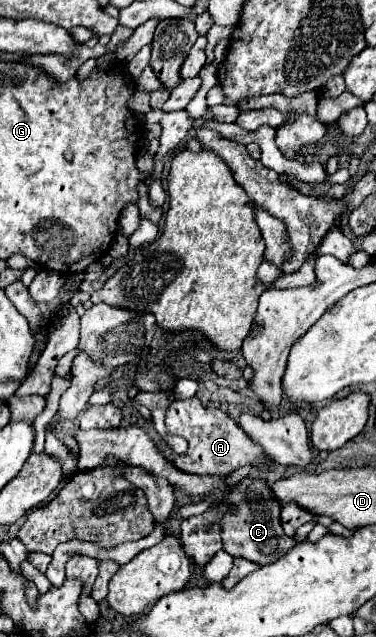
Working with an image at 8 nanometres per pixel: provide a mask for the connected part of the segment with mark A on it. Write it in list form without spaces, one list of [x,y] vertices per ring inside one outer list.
[[[197,396],[187,398],[187,400],[173,400],[167,408],[165,414],[165,428],[169,434],[183,436],[189,442],[189,448],[185,454],[175,454],[169,444],[159,438],[157,450],[181,472],[187,474],[227,474],[235,472],[237,468],[245,464],[255,464],[255,466],[265,466],[271,460],[259,452],[259,446],[251,444],[247,440],[247,434],[241,432],[241,428],[231,420],[223,410],[219,408],[205,408]]]

